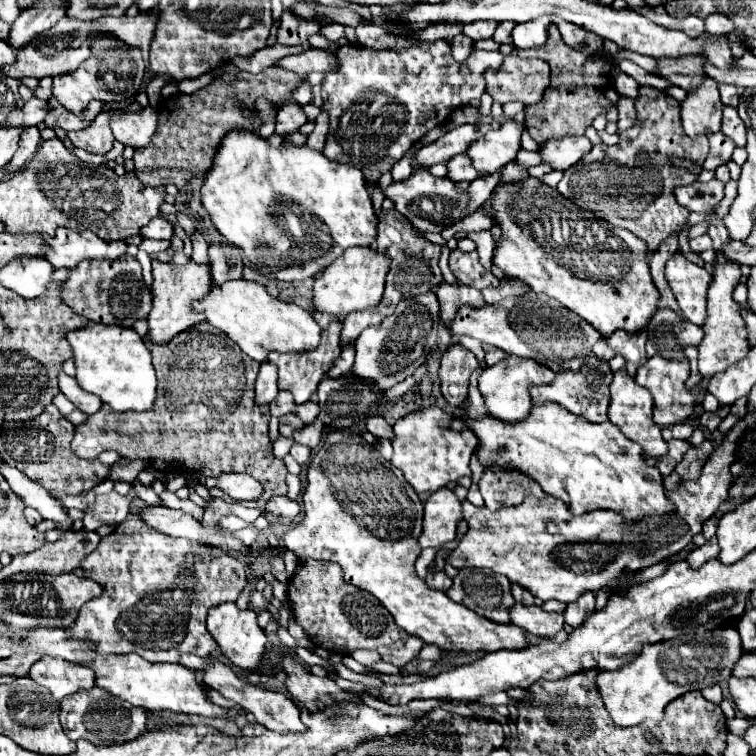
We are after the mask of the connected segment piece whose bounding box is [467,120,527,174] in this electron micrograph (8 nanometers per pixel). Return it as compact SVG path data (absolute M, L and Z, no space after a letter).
M505 120L497 130L489 130L481 140L473 142L467 150L467 156L473 160L473 166L485 174L493 174L503 168L507 162L515 160L521 150L521 134L527 130L525 122Z

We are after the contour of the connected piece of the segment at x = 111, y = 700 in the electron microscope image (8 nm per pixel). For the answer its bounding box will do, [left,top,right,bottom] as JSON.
[59,688,145,746]

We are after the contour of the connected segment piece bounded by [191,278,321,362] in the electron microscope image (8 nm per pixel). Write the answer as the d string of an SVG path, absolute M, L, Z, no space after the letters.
M229 280L221 286L211 284L205 298L191 304L193 312L203 312L207 322L227 334L255 362L267 360L267 354L277 352L309 352L319 344L319 326L311 312L283 302L267 292L265 286L249 280Z

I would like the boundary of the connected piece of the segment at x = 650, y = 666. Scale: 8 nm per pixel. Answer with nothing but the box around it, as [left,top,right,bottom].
[597,626,741,728]

